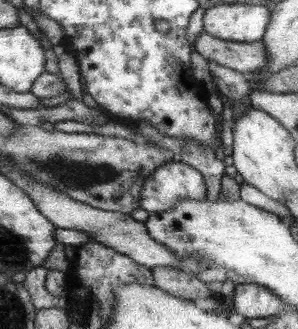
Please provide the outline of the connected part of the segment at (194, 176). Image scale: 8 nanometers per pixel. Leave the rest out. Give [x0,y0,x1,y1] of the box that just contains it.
[140,158,206,214]

